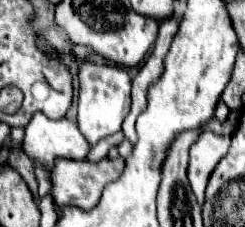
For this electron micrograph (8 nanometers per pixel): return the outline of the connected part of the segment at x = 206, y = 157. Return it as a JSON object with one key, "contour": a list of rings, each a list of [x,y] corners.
{"contour":[[[203,131],[199,139],[191,145],[187,175],[199,205],[205,203],[205,185],[213,169],[217,167],[217,161],[221,161],[221,157],[225,157],[227,151],[229,151],[229,137],[221,137],[211,131]]]}

